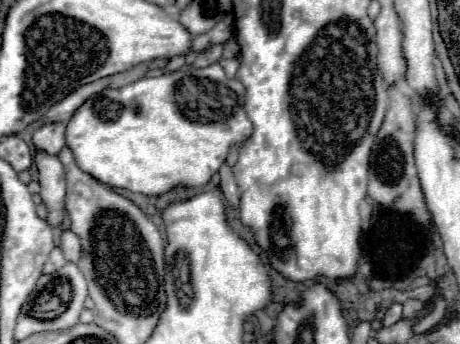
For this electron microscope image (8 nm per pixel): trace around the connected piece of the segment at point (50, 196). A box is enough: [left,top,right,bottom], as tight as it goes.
[34,150,66,226]

